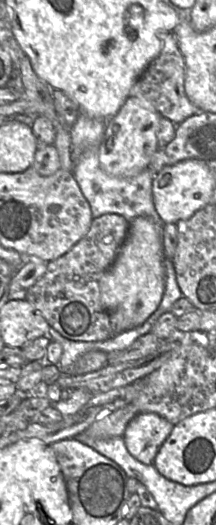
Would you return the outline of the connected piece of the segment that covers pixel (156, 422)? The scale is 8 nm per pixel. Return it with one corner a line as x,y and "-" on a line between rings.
138,413
127,425
123,440
129,453
151,465
174,425
155,413

